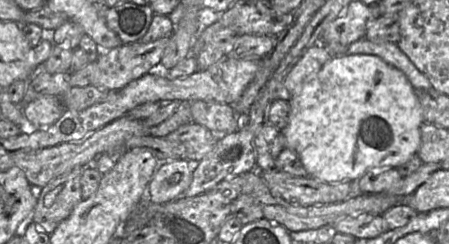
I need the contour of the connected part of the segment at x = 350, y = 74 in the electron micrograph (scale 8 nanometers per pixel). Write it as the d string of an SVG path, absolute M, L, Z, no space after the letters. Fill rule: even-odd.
M352 54L333 56L312 79L306 82L299 94L289 98L290 113L287 126L282 130L284 148L294 150L302 162L308 175L317 180L327 183L357 182L366 172L398 168L406 163L417 152L421 144L420 126L425 122L423 109L417 98L414 87L411 85L405 74L389 65L380 57L368 54Z

